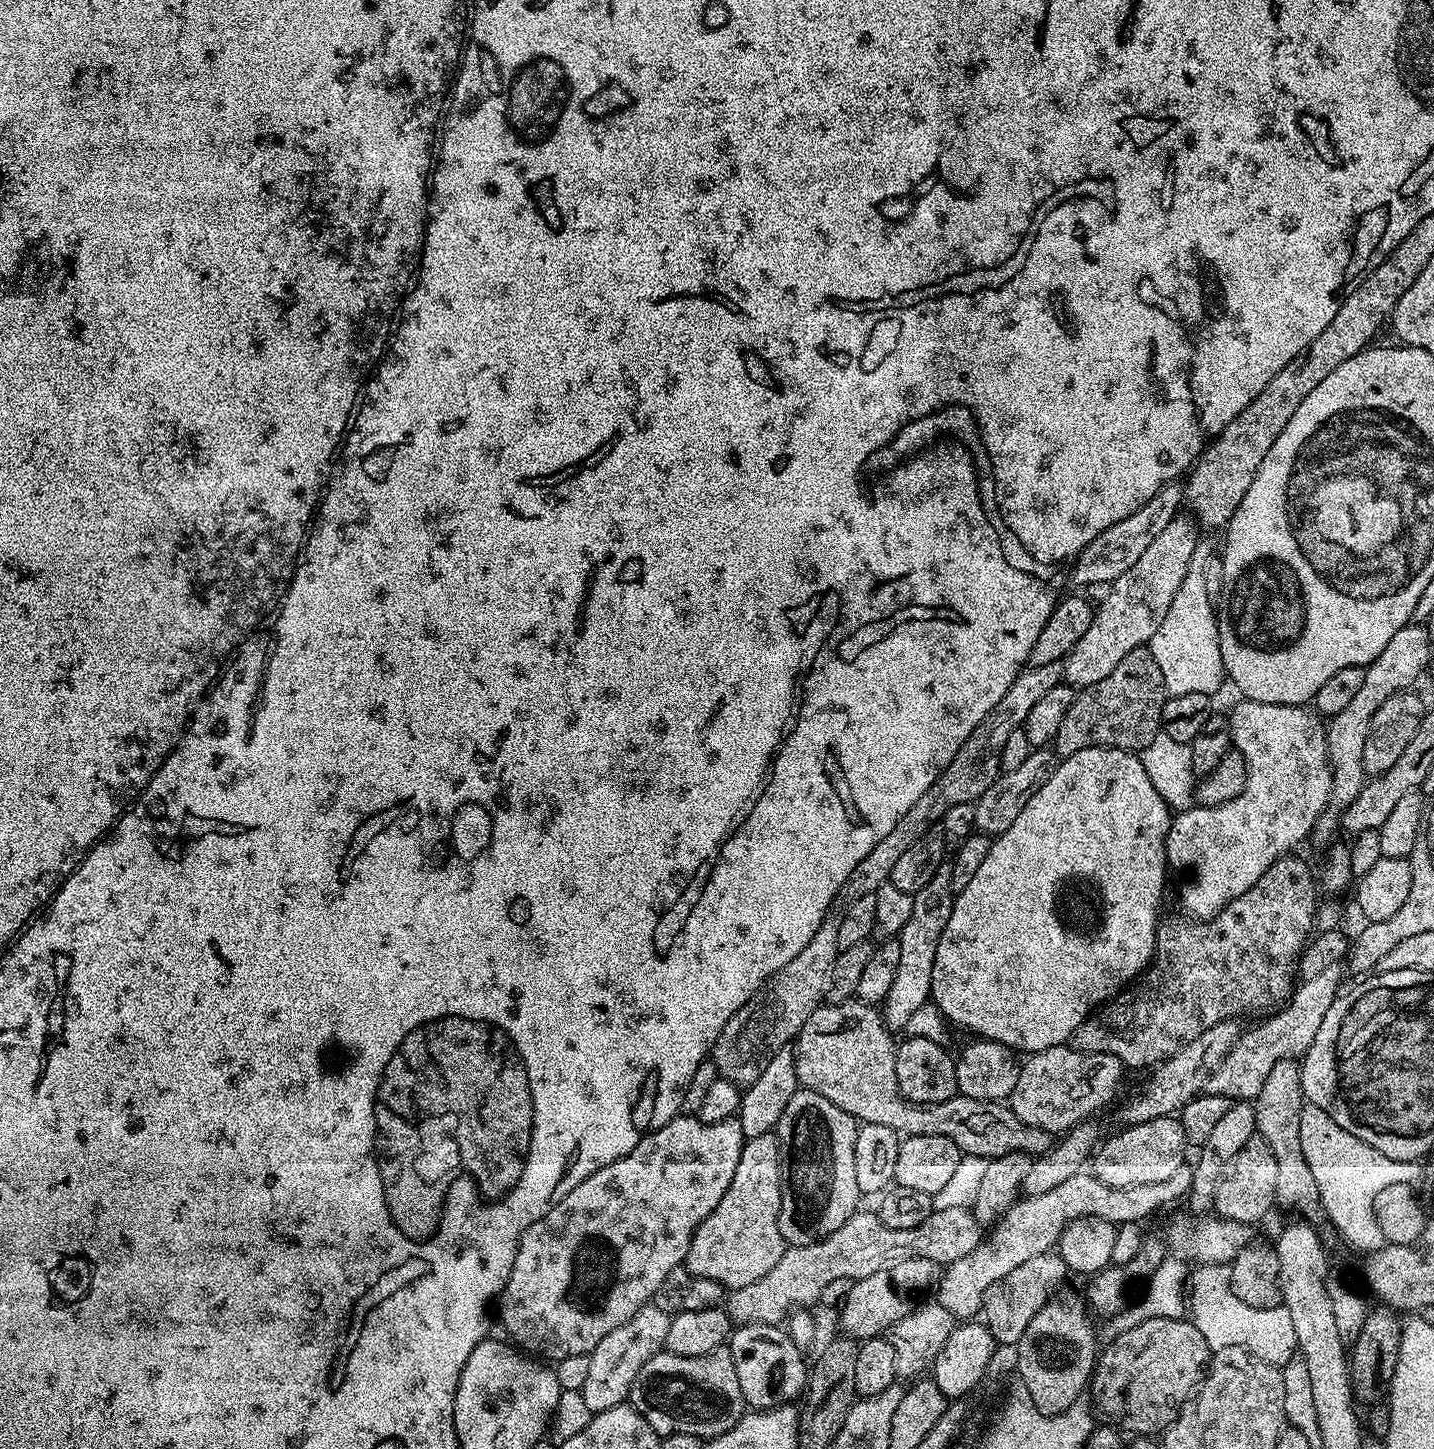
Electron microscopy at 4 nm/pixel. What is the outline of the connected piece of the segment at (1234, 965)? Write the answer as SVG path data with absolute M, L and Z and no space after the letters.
M1289 854L1281 856L1280 859L1272 863L1270 870L1266 870L1266 874L1262 874L1262 878L1258 878L1258 882L1254 886L1250 886L1250 890L1246 890L1248 896L1242 894L1238 898L1234 898L1236 908L1240 908L1240 912L1244 912L1244 928L1224 928L1224 924L1220 924L1220 920L1217 920L1215 916L1207 922L1188 922L1192 924L1161 923L1156 929L1156 952L1152 956L1151 964L1146 969L1146 974L1141 975L1135 983L1125 988L1123 992L1113 996L1111 1000L1101 1004L1099 1008L1092 1011L1085 1020L1080 1022L1078 1028L1074 1030L1074 1034L1071 1035L1068 1046L1080 1053L1114 1054L1129 1069L1145 1068L1145 1070L1148 1070L1157 1064L1161 1064L1163 1060L1168 1060L1190 1042L1194 1042L1194 1038L1198 1038L1198 1034L1210 1030L1210 1026L1218 1026L1218 1022L1243 1017L1243 1012L1256 1012L1259 1008L1270 1008L1268 1010L1272 1010L1283 1005L1294 991L1294 977L1298 972L1300 953L1303 952L1304 945L1308 942L1310 933L1314 928L1318 907L1316 888L1318 892L1317 877L1316 880L1312 877L1307 862L1299 860L1296 854Z

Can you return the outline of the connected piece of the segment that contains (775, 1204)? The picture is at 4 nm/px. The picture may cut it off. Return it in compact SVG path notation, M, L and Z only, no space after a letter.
M775 1131L766 1134L758 1134L758 1138L750 1138L744 1141L744 1149L738 1158L738 1166L734 1169L734 1178L730 1178L730 1186L726 1186L726 1194L722 1194L722 1202L718 1202L718 1206L714 1206L714 1210L710 1213L701 1224L696 1228L696 1233L692 1235L692 1241L688 1247L688 1253L684 1259L683 1267L690 1270L690 1274L694 1274L698 1278L710 1278L714 1282L718 1282L725 1290L735 1290L742 1286L750 1286L750 1282L758 1282L758 1278L762 1278L762 1274L766 1274L771 1270L778 1258L782 1258L785 1250L784 1239L780 1233L778 1226L778 1214L780 1213L780 1147L776 1141Z

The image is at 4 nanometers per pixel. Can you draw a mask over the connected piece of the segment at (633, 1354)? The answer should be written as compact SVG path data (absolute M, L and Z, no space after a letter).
M655 1302L643 1304L630 1318L630 1322L622 1322L618 1330L610 1330L598 1346L590 1353L590 1371L586 1378L586 1386L579 1392L592 1413L610 1410L614 1406L625 1403L632 1395L632 1387L638 1378L638 1370L650 1362L664 1348L666 1333L670 1330L672 1317L666 1310L658 1310Z

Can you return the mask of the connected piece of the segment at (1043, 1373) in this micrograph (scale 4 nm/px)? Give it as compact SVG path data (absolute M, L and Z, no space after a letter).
M1061 1291L1058 1298L1048 1300L1034 1314L1014 1345L1016 1368L1020 1371L1019 1383L1028 1391L1028 1396L1043 1416L1062 1414L1083 1397L1080 1396L1083 1392L1085 1395L1098 1359L1093 1317L1081 1297L1079 1300L1074 1293L1066 1291Z

